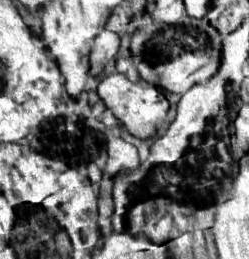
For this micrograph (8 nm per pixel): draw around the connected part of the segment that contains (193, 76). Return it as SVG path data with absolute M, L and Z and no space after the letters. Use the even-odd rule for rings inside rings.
M185 16L177 24L155 22L135 36L143 40L143 50L131 50L137 62L139 78L171 94L185 94L195 84L205 84L221 66L221 34L207 22Z

